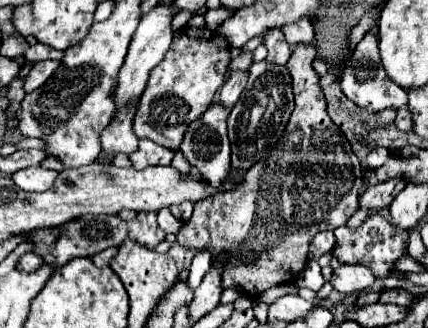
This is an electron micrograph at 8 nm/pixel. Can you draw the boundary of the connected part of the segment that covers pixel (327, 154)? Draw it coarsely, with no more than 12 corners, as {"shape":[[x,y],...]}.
{"shape":[[311,45],[295,109],[239,189],[177,233],[227,255],[223,289],[295,283],[359,209],[363,169],[325,111]]}

